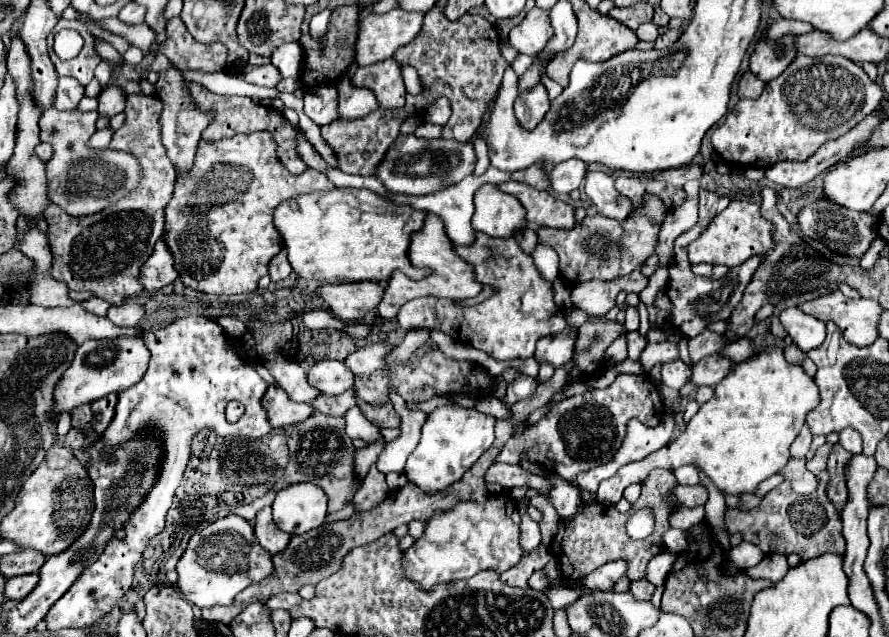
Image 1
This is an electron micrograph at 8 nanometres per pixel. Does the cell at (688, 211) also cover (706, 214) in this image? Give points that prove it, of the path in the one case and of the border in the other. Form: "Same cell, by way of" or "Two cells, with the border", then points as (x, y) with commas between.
Two cells, with the border (668, 265), (672, 263), (674, 257), (675, 239), (697, 224), (700, 188)

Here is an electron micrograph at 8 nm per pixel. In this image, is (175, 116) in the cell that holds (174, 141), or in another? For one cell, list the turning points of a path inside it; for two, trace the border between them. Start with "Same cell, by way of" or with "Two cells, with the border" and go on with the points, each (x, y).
Same cell, by way of (171, 128)

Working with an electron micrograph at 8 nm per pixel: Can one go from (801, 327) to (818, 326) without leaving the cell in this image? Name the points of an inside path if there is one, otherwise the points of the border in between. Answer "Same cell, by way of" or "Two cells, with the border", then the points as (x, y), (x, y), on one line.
Same cell, by way of (812, 336)

